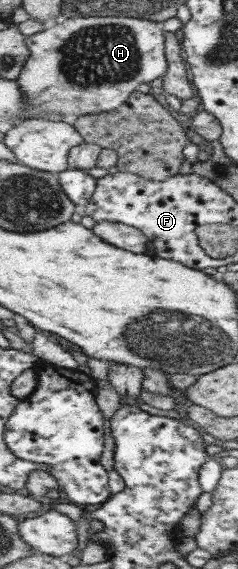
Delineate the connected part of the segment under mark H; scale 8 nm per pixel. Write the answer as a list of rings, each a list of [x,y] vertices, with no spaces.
[[[74,16],[61,19],[58,26],[26,36],[26,46],[30,58],[26,60],[17,82],[25,92],[27,112],[24,119],[44,119],[45,116],[77,117],[116,111],[133,95],[140,84],[148,84],[169,71],[169,60],[166,56],[165,31],[161,22],[126,16]]]

